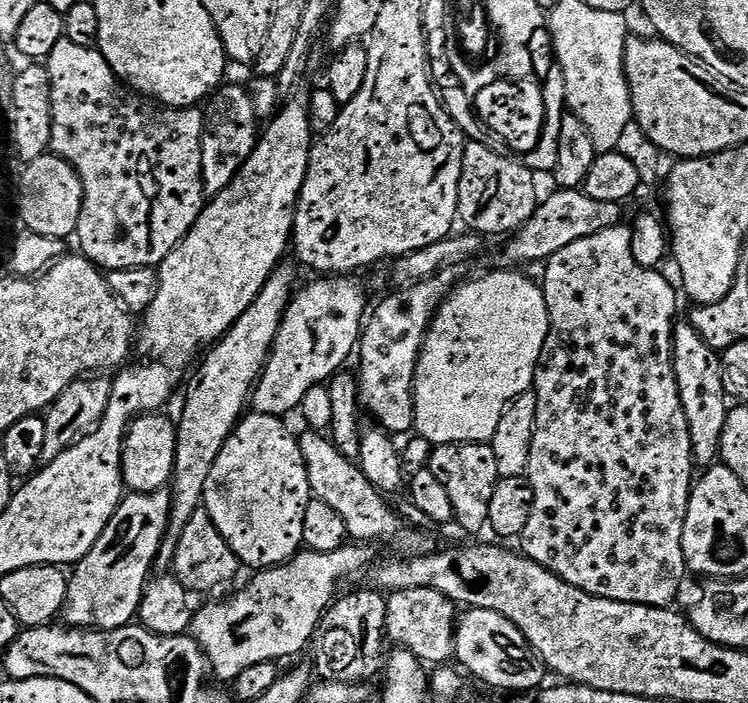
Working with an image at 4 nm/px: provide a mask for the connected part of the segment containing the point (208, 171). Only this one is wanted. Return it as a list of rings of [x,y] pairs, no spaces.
[[[236,84],[221,85],[209,97],[204,108],[204,134],[203,134],[203,174],[201,180],[207,197],[217,196],[238,170],[245,164],[246,158],[256,149],[259,140],[260,123],[253,105],[251,93]]]

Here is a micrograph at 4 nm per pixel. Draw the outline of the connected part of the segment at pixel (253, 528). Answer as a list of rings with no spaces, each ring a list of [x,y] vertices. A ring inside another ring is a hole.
[[[261,412],[245,415],[222,446],[210,470],[210,478],[204,483],[203,511],[210,514],[214,526],[218,526],[218,534],[226,538],[230,550],[245,569],[263,570],[287,564],[301,551],[304,542],[302,522],[306,522],[306,506],[310,506],[314,497],[300,441],[288,433],[284,423],[279,416],[267,416]]]

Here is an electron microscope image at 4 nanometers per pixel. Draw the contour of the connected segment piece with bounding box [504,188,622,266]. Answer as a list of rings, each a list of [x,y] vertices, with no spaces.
[[[561,188],[553,190],[548,197],[541,199],[536,205],[536,213],[511,237],[512,240],[504,248],[505,265],[532,264],[535,260],[547,262],[562,247],[578,239],[589,238],[599,231],[609,230],[619,225],[621,205],[614,202],[598,202],[590,198],[583,190]]]

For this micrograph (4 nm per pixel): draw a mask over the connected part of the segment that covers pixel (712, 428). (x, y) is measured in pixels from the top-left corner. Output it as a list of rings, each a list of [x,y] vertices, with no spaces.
[[[680,322],[672,330],[672,365],[678,394],[682,398],[682,410],[686,414],[686,426],[690,426],[693,461],[697,465],[711,466],[717,463],[720,455],[722,430],[730,411],[730,400],[724,391],[721,357],[717,349],[702,339],[700,331],[691,322]]]

